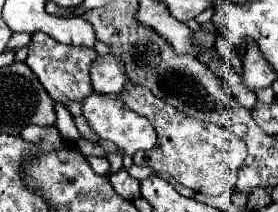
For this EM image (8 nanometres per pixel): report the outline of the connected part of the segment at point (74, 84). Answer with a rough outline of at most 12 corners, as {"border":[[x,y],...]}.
{"border":[[31,33],[27,67],[57,103],[93,91],[95,47]]}

